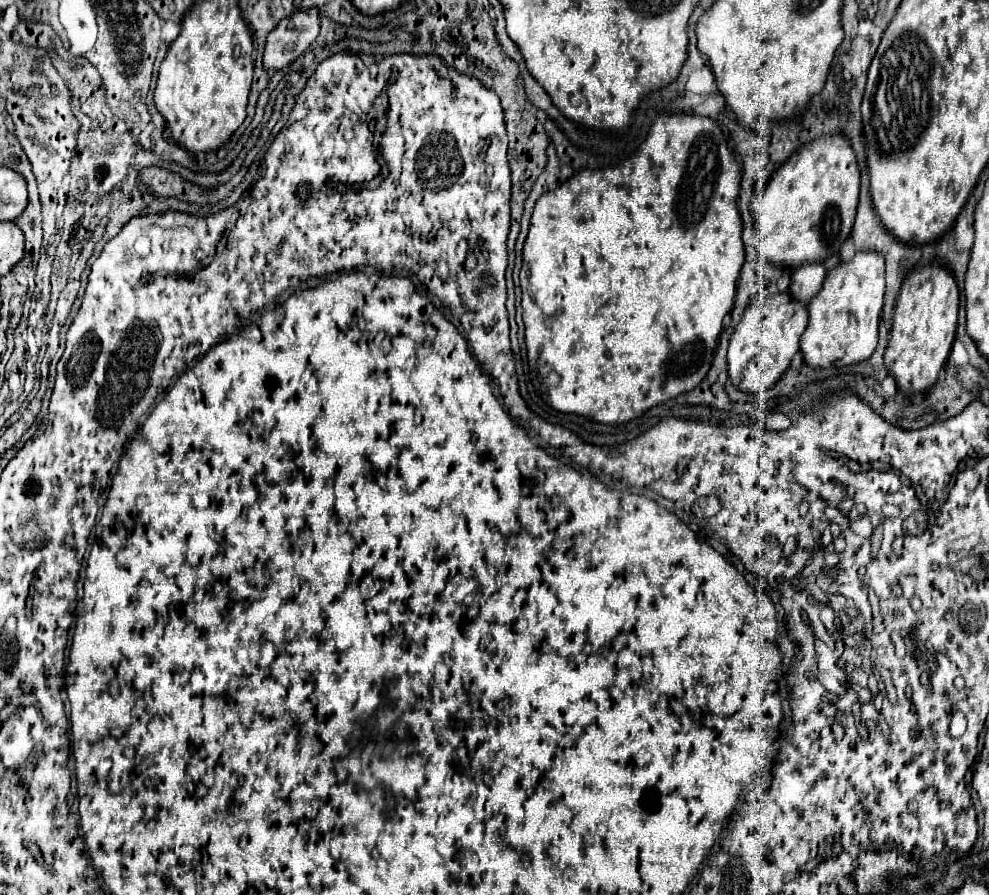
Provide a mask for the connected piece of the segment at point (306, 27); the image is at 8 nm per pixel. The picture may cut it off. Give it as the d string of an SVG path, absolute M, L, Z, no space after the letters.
M317 10L297 12L281 20L277 28L267 36L263 52L263 68L273 74L291 62L295 62L317 38L319 34L319 14Z

